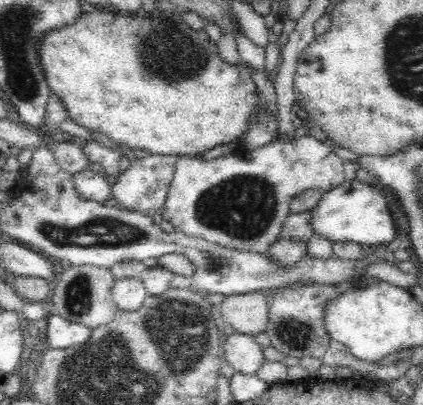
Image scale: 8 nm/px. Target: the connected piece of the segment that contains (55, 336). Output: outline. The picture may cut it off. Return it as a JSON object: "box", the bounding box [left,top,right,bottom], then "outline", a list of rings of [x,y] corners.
{"box":[47,313,91,349],"outline":[[[54,313],[47,319],[47,347],[66,349],[73,345],[82,344],[88,341],[91,330],[82,324],[72,323]]]}

